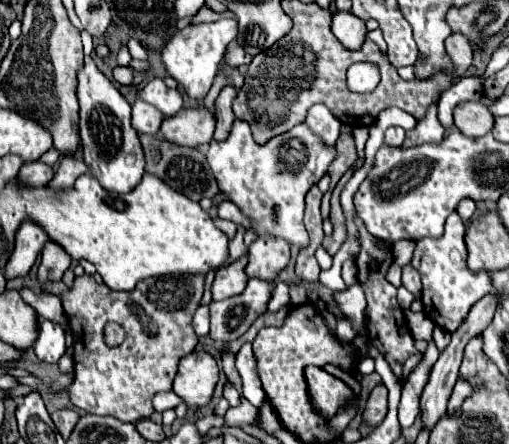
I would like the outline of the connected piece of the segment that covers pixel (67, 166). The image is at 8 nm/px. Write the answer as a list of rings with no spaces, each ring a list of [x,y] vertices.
[[[64,157],[58,165],[58,171],[54,175],[54,179],[48,183],[48,187],[54,187],[54,189],[66,189],[66,187],[72,187],[74,181],[88,173],[88,167],[84,165],[82,159],[76,159],[76,157]]]

